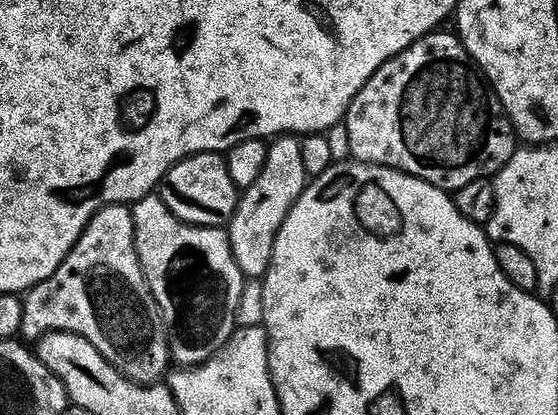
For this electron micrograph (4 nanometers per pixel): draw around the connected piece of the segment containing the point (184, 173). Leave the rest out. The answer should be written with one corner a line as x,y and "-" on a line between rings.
219,153
182,159
171,168
161,184
161,198
167,208
182,223
191,223
195,227
226,228
239,208
240,194
239,188
233,185
233,177
229,177
226,158

